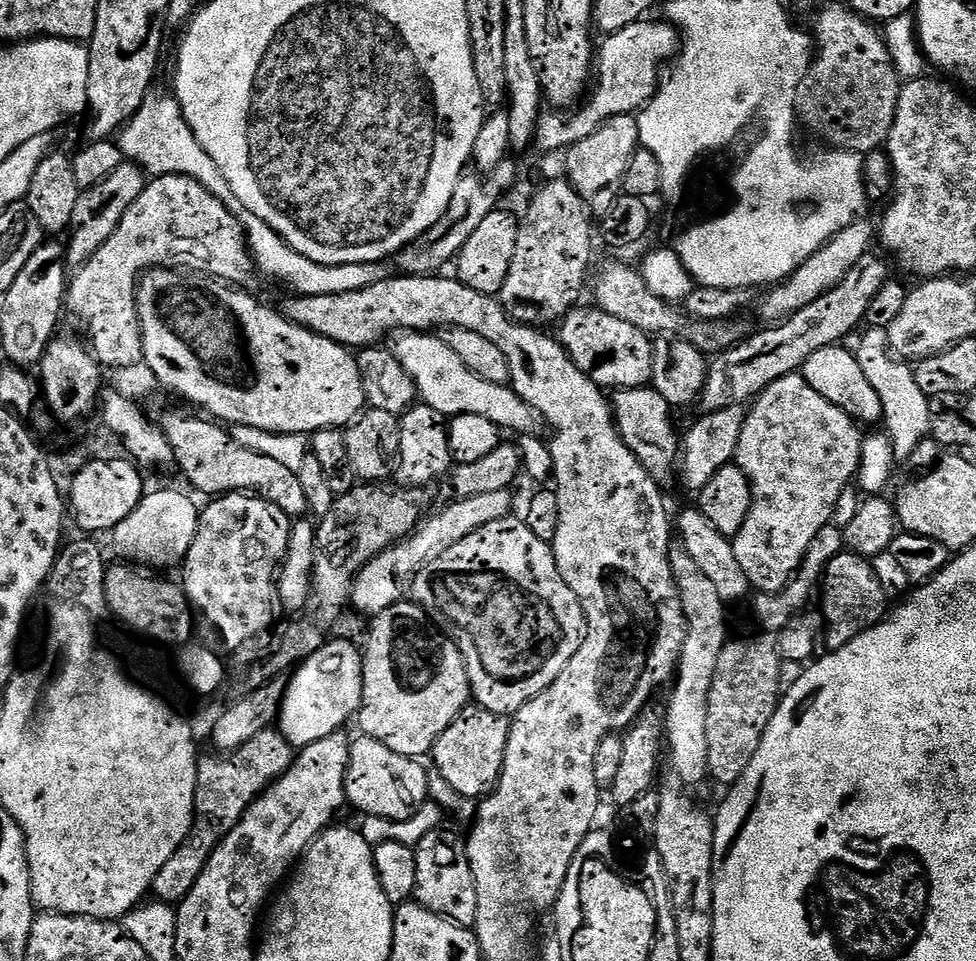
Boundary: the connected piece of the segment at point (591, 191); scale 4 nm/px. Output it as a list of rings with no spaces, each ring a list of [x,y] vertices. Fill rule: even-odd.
[[[635,115],[615,116],[600,125],[590,138],[582,138],[582,142],[567,149],[568,172],[566,179],[578,190],[586,206],[594,214],[603,214],[614,206],[617,196],[621,195],[624,186],[626,166],[630,166],[630,158],[640,144],[640,125]]]

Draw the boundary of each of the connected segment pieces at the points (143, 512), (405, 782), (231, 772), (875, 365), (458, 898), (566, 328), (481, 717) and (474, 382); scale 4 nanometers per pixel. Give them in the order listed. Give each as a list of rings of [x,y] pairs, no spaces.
[[[149,491],[139,506],[111,533],[110,539],[116,543],[125,561],[152,570],[164,570],[160,568],[172,568],[175,564],[177,567],[183,561],[190,550],[190,542],[194,542],[199,521],[200,508],[186,493]]]
[[[363,734],[352,740],[350,762],[346,774],[348,804],[356,807],[364,816],[378,818],[410,818],[428,799],[428,773],[419,759],[402,754],[394,754],[390,746],[382,746],[374,738]]]
[[[275,727],[264,728],[250,742],[238,746],[233,752],[220,752],[216,756],[199,757],[196,765],[196,801],[194,818],[188,837],[174,850],[170,862],[158,870],[151,891],[156,892],[157,901],[179,905],[190,894],[198,874],[206,866],[210,854],[238,826],[242,814],[264,793],[275,780],[292,765],[294,759],[293,741],[283,731],[276,732]]]
[[[865,327],[859,336],[860,341],[854,347],[854,355],[858,366],[862,366],[862,374],[866,374],[870,386],[874,386],[874,394],[878,394],[882,402],[882,424],[883,427],[888,427],[886,435],[892,441],[892,455],[897,461],[908,460],[912,454],[914,456],[917,453],[930,433],[930,398],[922,390],[922,386],[918,386],[912,373],[913,365],[895,355],[889,348],[888,329]]]
[[[441,826],[430,830],[430,834],[426,834],[426,838],[422,838],[422,842],[414,847],[418,858],[415,903],[463,928],[472,928],[478,918],[478,890],[474,870],[470,870],[465,837],[461,833],[459,836],[452,828]]]
[[[584,307],[573,308],[559,321],[558,339],[566,354],[600,388],[619,390],[645,387],[652,379],[653,337],[638,326],[632,326],[622,318],[614,318],[614,314],[606,314],[598,307]]]
[[[469,706],[442,730],[436,745],[432,747],[430,760],[433,760],[434,771],[442,774],[454,790],[463,796],[483,798],[495,788],[504,773],[506,744],[508,742],[509,717],[499,716],[479,706]]]
[[[404,330],[395,337],[396,345],[391,345],[391,352],[398,362],[416,383],[419,399],[434,410],[438,410],[445,418],[461,416],[462,414],[482,414],[482,418],[490,418],[501,430],[508,428],[515,434],[532,434],[536,427],[542,424],[540,413],[526,403],[523,398],[508,384],[486,382],[486,378],[478,378],[454,350],[450,350],[447,339],[440,340],[436,334],[425,334]]]

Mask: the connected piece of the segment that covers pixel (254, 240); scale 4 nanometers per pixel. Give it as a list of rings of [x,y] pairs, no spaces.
[[[153,90],[142,102],[142,106],[130,118],[127,124],[118,133],[118,143],[125,161],[131,162],[143,168],[149,177],[157,176],[189,176],[198,183],[206,186],[210,194],[214,194],[227,204],[231,212],[239,214],[240,224],[244,227],[244,233],[248,237],[248,247],[252,253],[257,267],[264,271],[273,272],[280,280],[285,280],[288,284],[293,284],[297,293],[305,296],[321,296],[322,294],[334,294],[335,292],[349,292],[370,286],[379,280],[387,280],[390,269],[387,263],[379,264],[339,264],[330,266],[329,264],[316,264],[310,258],[298,254],[295,248],[290,247],[275,230],[262,218],[244,211],[242,202],[235,198],[234,190],[226,182],[222,170],[218,170],[218,162],[202,150],[202,142],[194,130],[186,122],[182,114],[180,104],[175,95],[159,90]]]

